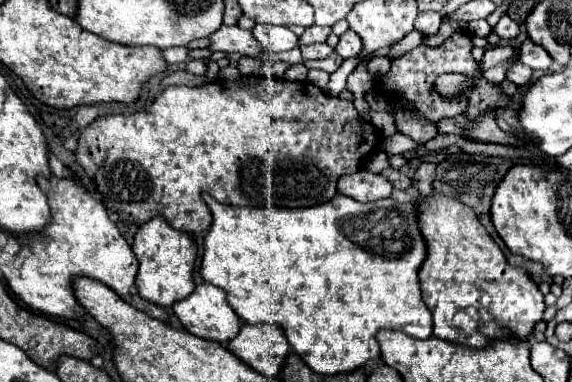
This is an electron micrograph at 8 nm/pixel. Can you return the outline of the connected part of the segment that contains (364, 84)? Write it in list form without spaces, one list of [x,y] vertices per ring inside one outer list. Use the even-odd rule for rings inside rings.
[[[359,63],[359,67],[349,75],[347,89],[353,93],[353,103],[362,116],[367,116],[369,106],[364,98],[369,91],[373,91],[373,77],[367,71],[367,63]]]

